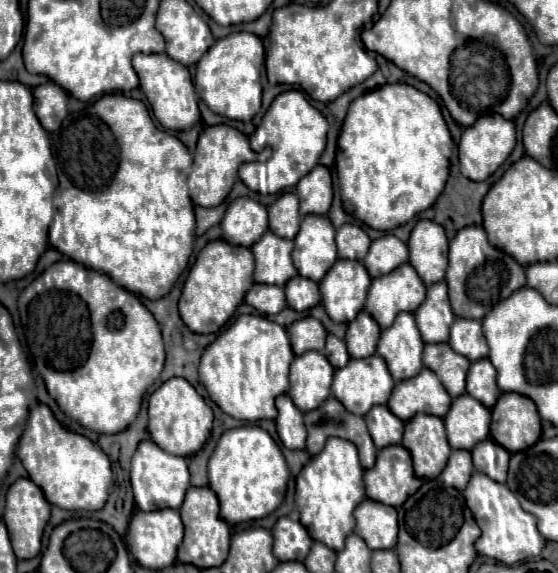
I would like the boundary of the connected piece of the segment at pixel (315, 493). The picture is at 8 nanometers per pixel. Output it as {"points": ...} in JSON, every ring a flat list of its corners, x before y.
{"points":[[328,440,320,454,316,454,298,474,296,478,296,510,300,514,300,522,308,528,308,534,326,544,328,548,340,552,344,548,344,540,352,534,354,508,364,500,364,468,360,466,358,452,354,444,348,440]]}

